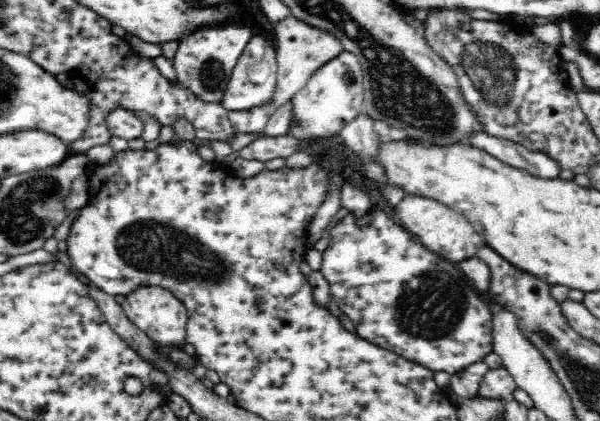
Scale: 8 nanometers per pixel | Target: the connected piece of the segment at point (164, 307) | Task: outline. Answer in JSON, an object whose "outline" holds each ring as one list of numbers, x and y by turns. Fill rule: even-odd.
{"outline":[[143,286,125,295,121,306,129,320,138,329,141,329,156,345,159,346,184,346,186,344,186,322,188,312,181,299,171,291,161,286]]}

